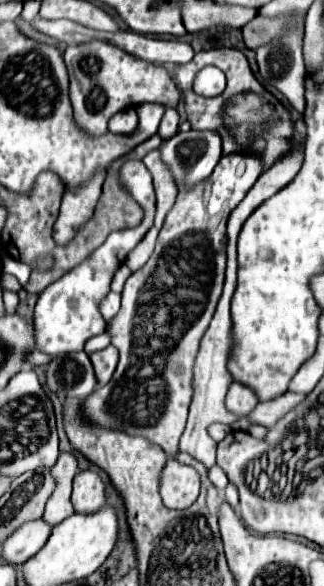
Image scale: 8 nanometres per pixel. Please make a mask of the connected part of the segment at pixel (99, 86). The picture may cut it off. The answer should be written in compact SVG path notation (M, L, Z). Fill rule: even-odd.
M89 41L71 45L65 49L65 63L69 69L69 91L73 103L73 117L79 129L89 137L101 137L107 133L107 121L125 107L137 107L141 103L161 103L165 107L177 107L179 89L165 67L153 63L141 63L129 53L105 41Z

